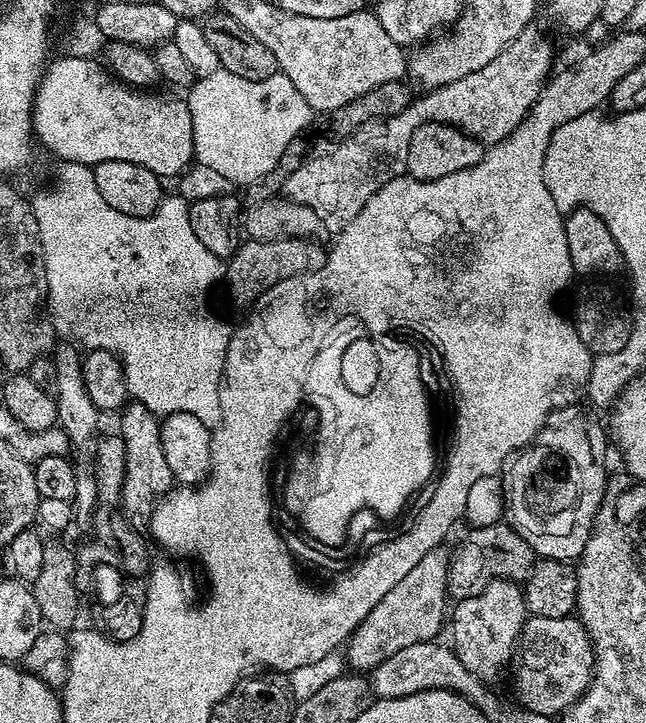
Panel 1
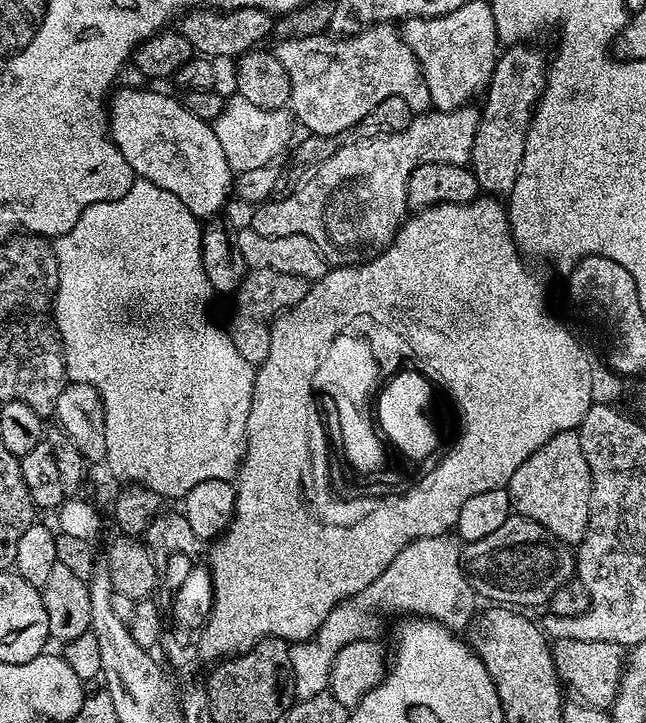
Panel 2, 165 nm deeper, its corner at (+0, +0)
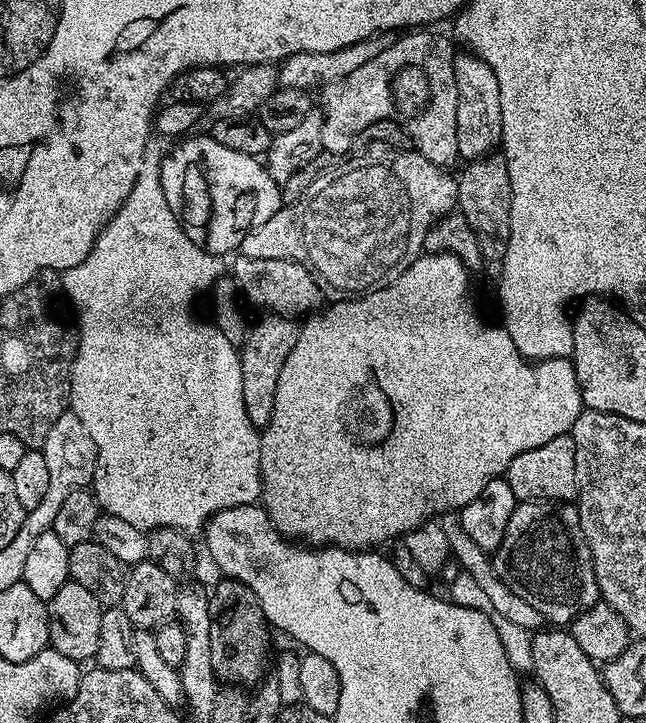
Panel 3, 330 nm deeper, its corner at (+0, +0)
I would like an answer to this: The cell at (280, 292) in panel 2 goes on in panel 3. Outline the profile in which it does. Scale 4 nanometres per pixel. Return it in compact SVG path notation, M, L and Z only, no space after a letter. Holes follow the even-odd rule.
M264 314L256 325L247 329L244 343L239 345L240 365L242 366L242 402L246 402L246 414L257 430L270 422L274 410L274 390L278 386L278 374L282 374L282 362L298 342L300 324L295 319L275 314Z

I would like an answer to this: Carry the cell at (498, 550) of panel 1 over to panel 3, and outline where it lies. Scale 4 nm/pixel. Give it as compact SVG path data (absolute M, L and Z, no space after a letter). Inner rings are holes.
M526 500L517 503L514 514L510 514L506 534L502 534L502 542L492 556L492 564L498 578L502 578L502 582L510 586L510 590L514 590L531 611L533 608L541 612L548 622L556 626L571 625L576 615L592 608L601 599L590 546L580 525L580 509L572 502Z

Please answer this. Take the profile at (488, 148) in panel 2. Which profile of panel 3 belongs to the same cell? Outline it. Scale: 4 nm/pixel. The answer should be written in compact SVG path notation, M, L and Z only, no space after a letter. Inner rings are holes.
M489 154L481 160L469 160L458 172L456 185L458 194L456 203L459 215L470 222L470 230L480 243L480 254L485 261L503 261L506 246L510 242L510 202L512 201L512 187L510 186L510 170L508 162L500 154Z

